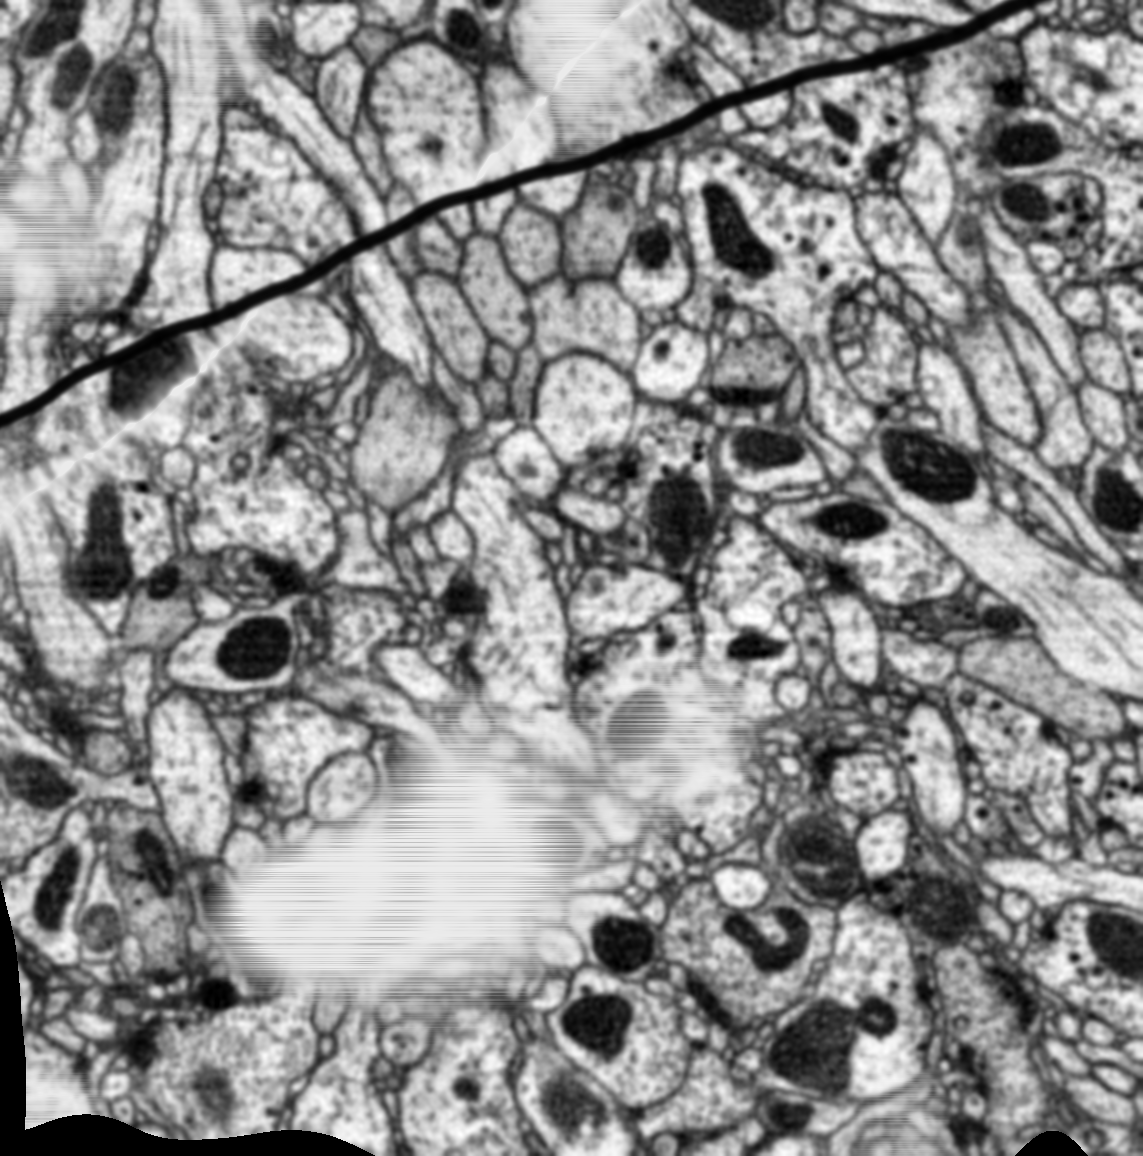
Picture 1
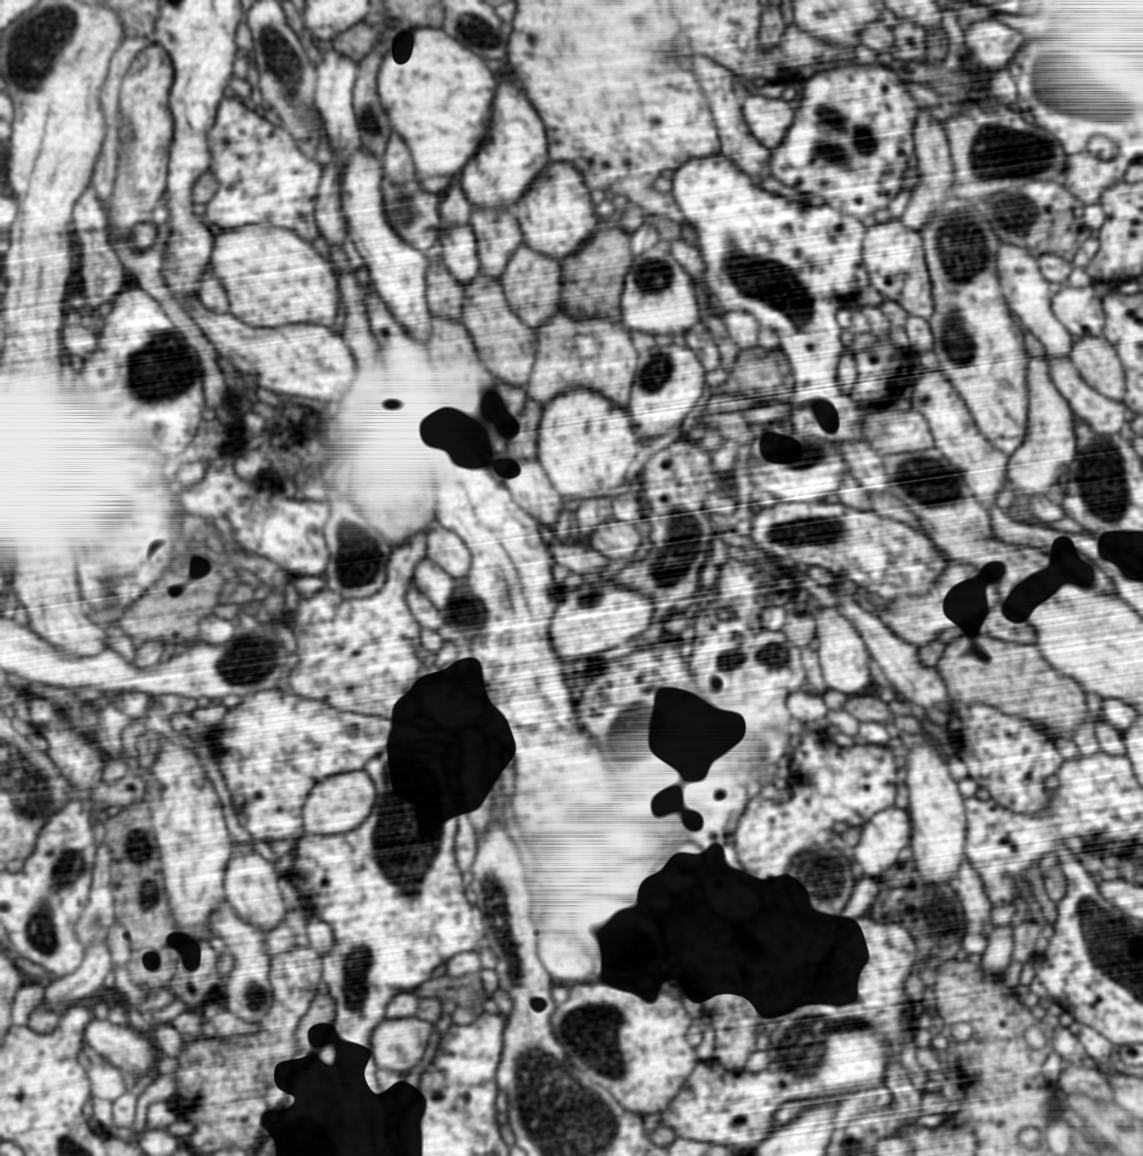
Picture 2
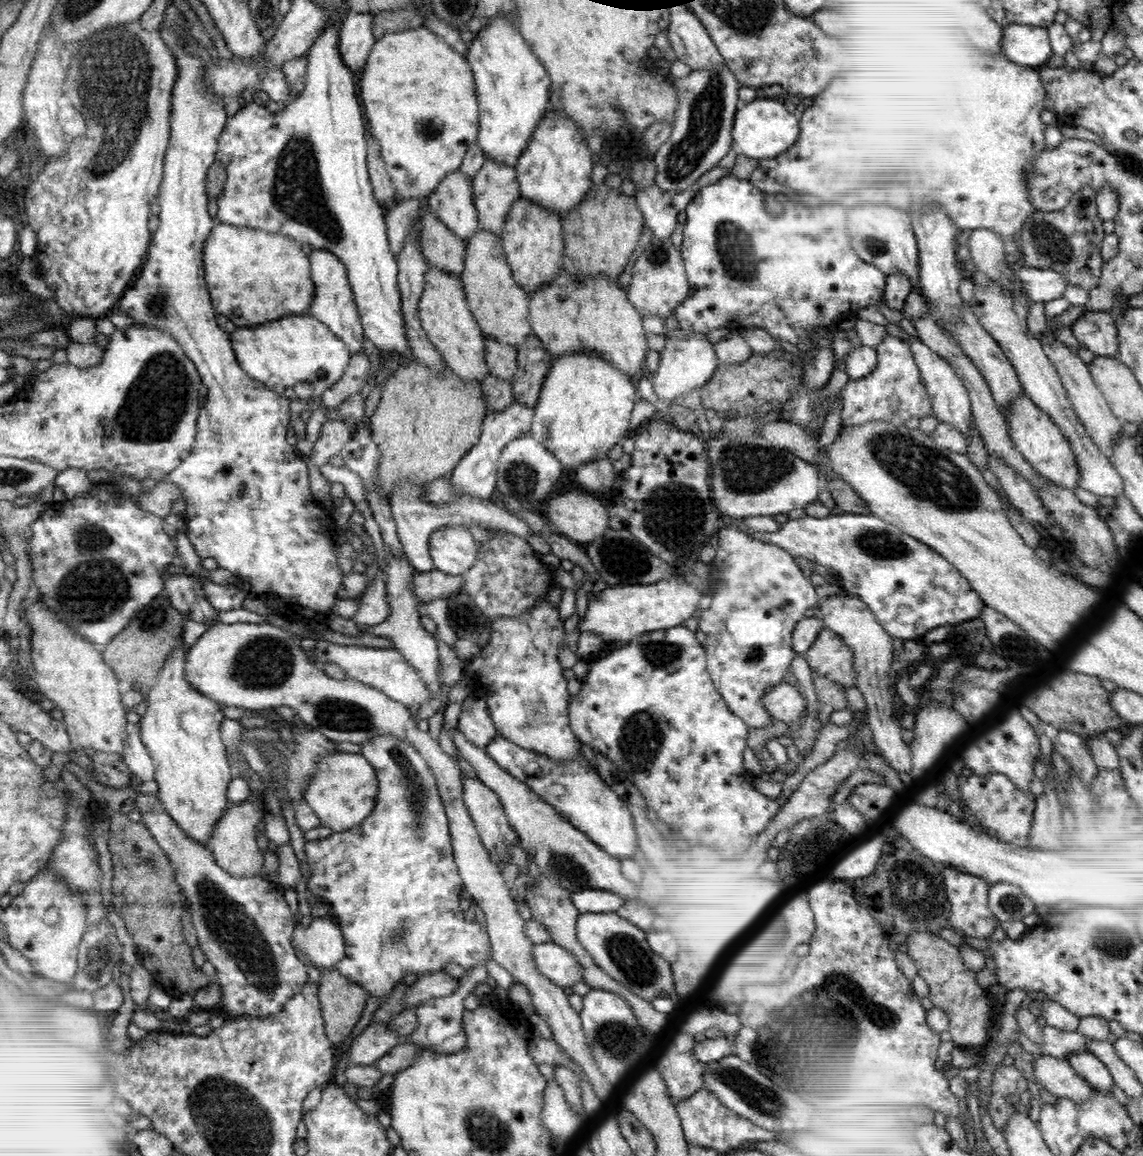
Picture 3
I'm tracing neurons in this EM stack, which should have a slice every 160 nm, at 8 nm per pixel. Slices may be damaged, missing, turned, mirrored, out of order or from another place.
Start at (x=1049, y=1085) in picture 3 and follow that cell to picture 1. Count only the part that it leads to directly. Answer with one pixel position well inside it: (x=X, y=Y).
(x=1096, y=1102)

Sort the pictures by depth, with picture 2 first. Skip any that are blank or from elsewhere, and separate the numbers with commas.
2, 1, 3

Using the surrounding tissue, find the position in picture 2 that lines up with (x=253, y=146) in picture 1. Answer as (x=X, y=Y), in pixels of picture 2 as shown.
(x=254, y=132)

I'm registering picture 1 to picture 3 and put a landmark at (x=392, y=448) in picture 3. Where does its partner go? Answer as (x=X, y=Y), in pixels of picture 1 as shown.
(x=389, y=427)

